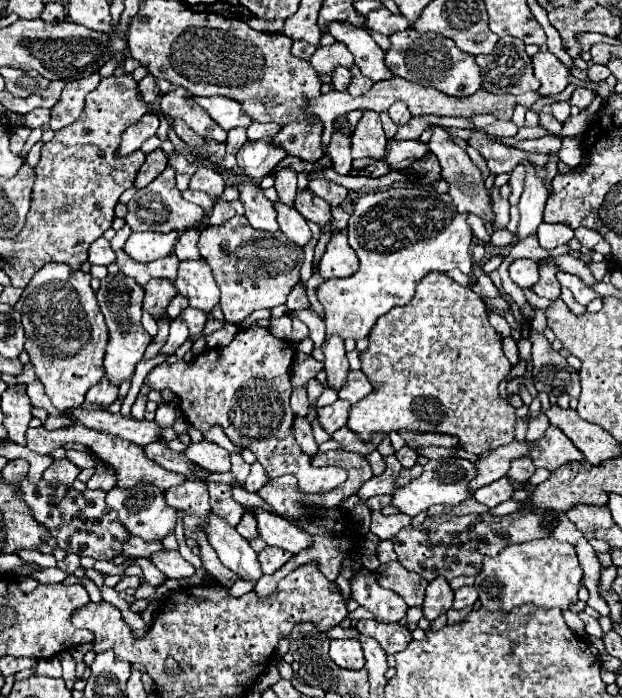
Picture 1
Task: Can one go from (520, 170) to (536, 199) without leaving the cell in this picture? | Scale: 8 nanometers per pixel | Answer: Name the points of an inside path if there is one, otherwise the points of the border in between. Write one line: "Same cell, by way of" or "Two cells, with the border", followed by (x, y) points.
Two cells, with the border (517, 205), (520, 201), (521, 193), (524, 191), (524, 184), (527, 176), (528, 167)

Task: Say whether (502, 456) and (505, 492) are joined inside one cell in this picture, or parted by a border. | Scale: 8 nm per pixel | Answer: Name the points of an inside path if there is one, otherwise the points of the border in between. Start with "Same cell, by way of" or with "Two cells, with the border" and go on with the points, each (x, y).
Two cells, with the border (473, 493), (478, 488), (508, 475)

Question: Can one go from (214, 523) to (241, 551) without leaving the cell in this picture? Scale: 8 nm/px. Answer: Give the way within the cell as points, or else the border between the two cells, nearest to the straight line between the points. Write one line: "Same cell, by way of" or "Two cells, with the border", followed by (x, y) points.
Same cell, by way of (231, 535)

